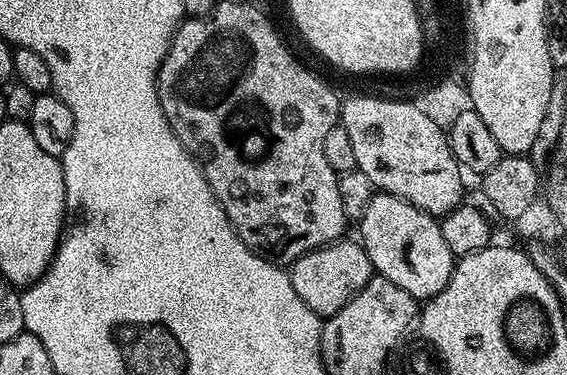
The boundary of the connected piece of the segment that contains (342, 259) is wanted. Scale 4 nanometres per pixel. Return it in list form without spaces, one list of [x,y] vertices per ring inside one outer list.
[[[341,237],[335,243],[328,243],[324,247],[315,247],[313,251],[307,251],[303,257],[291,264],[290,274],[294,293],[298,293],[298,297],[302,297],[302,301],[306,301],[306,305],[315,315],[327,317],[338,313],[338,309],[342,309],[342,305],[349,303],[371,281],[374,272],[370,257],[364,252],[363,246],[356,241],[351,243],[348,237]]]

